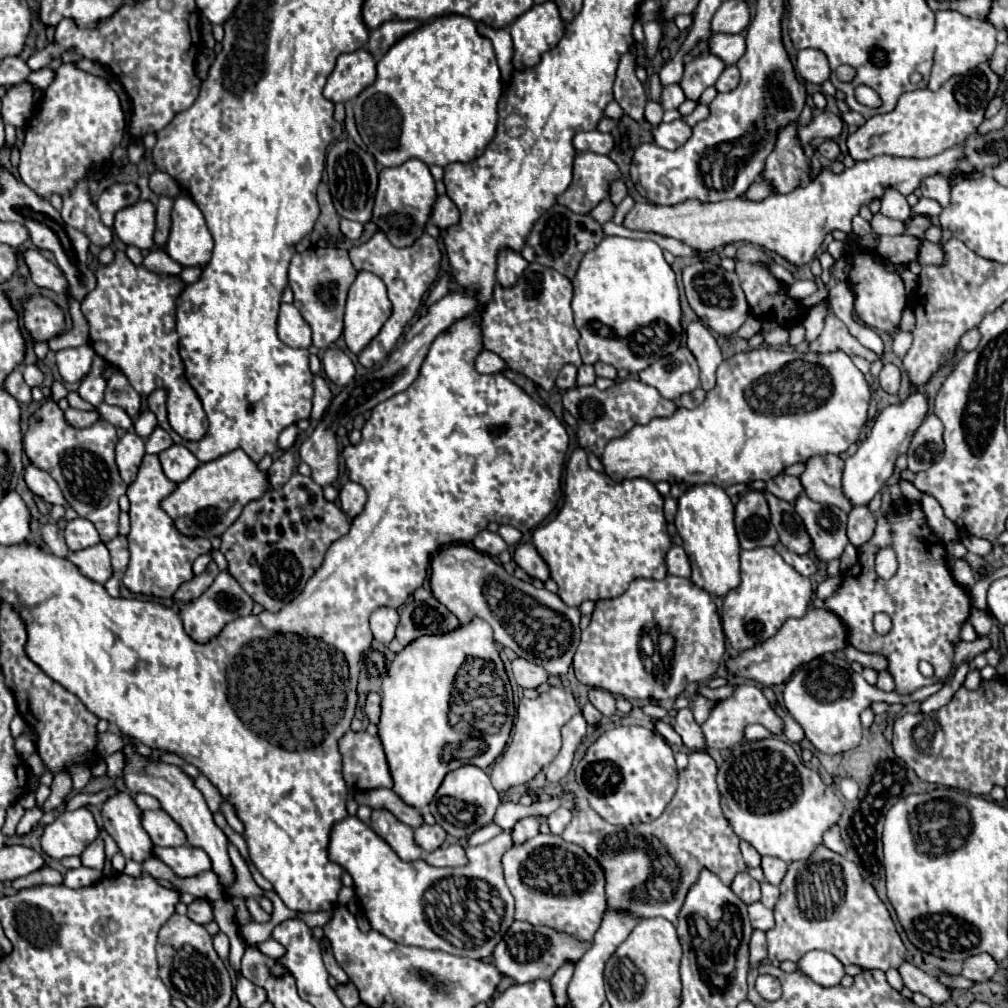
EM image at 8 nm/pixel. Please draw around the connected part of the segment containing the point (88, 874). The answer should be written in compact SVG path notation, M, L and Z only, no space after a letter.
M81 866L76 869L68 870L64 876L64 886L68 888L82 888L82 886L92 886L103 877L99 870Z

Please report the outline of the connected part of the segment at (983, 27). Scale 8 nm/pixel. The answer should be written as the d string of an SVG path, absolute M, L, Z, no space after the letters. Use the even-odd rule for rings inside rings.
M942 10L936 12L936 54L930 74L930 90L938 90L952 76L960 76L982 62L988 62L996 48L996 28L990 22L962 16L960 12Z

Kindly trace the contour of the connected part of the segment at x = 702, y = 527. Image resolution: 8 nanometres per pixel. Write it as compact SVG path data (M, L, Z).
M716 484L690 486L678 498L676 530L684 540L684 550L692 564L692 582L710 594L724 596L740 584L740 544L734 530L734 506L730 496Z

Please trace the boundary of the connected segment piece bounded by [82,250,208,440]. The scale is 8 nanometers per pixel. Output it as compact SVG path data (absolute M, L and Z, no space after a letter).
M118 250L114 262L96 268L96 288L82 300L82 314L88 322L88 340L94 352L116 366L138 394L166 388L170 426L184 440L200 440L208 430L208 420L200 398L184 378L178 342L170 340L176 328L176 300L184 288L180 276L150 272L132 264L126 252Z

